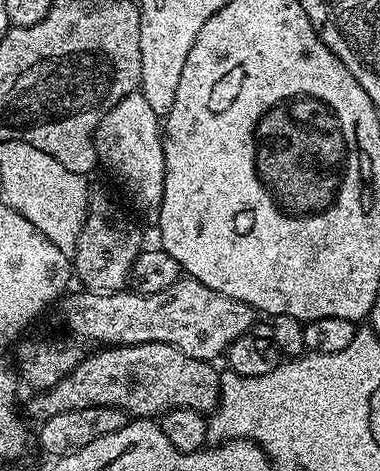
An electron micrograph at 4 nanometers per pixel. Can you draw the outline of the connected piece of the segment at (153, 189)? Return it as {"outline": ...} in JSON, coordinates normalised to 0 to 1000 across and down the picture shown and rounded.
{"outline":[[[363,191],[318,208],[308,225],[289,229],[250,278],[261,348],[282,355],[334,397],[347,429],[371,448],[397,454],[416,452],[434,403],[429,299],[424,251],[403,242],[392,217],[382,217],[374,195]]]}

